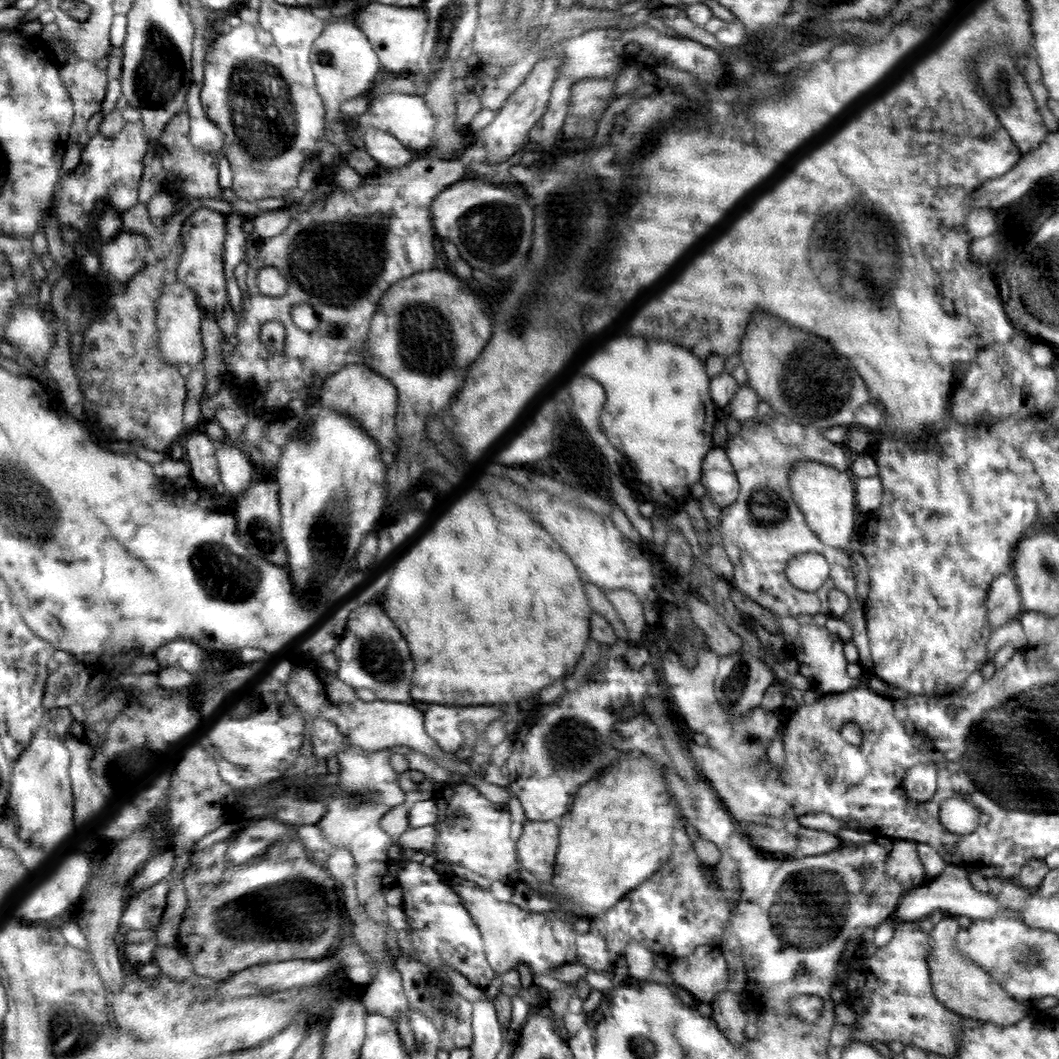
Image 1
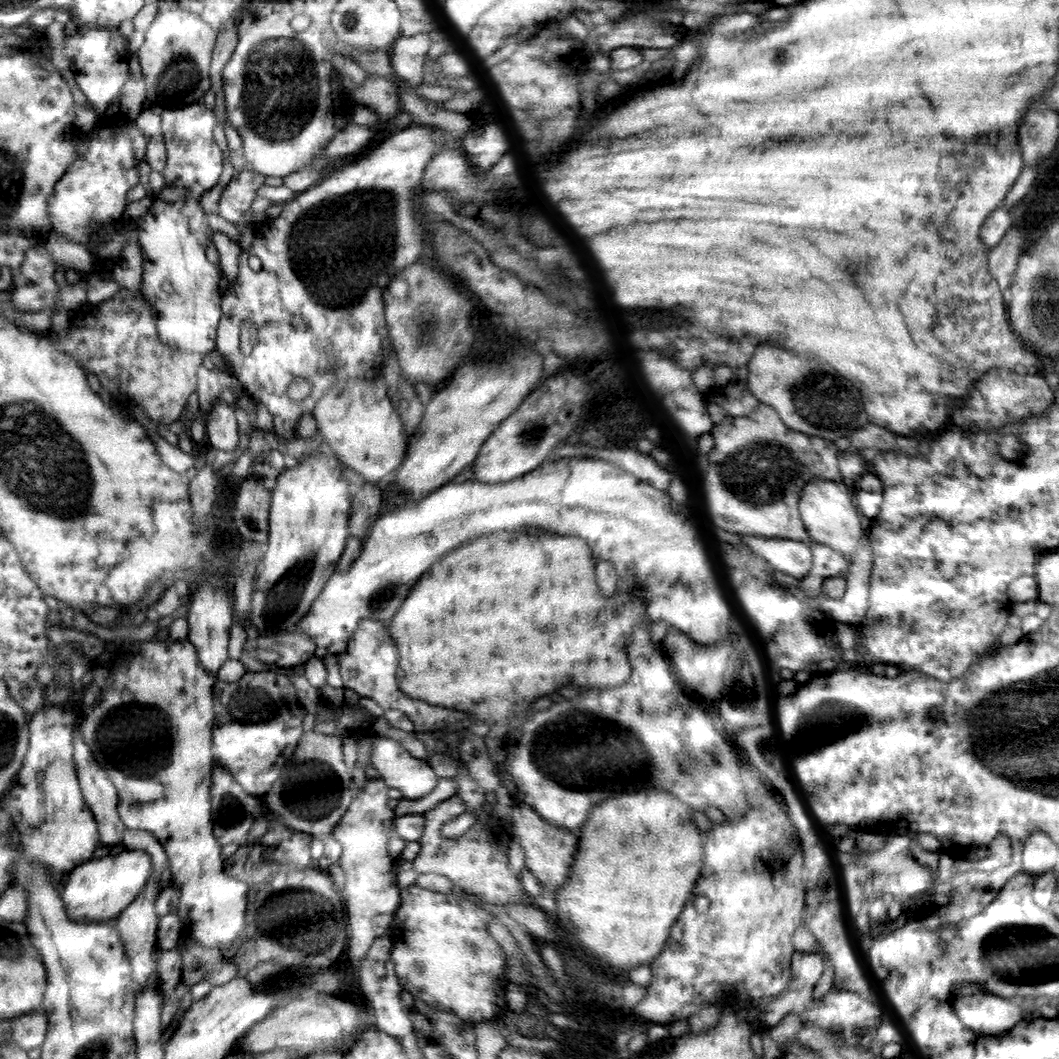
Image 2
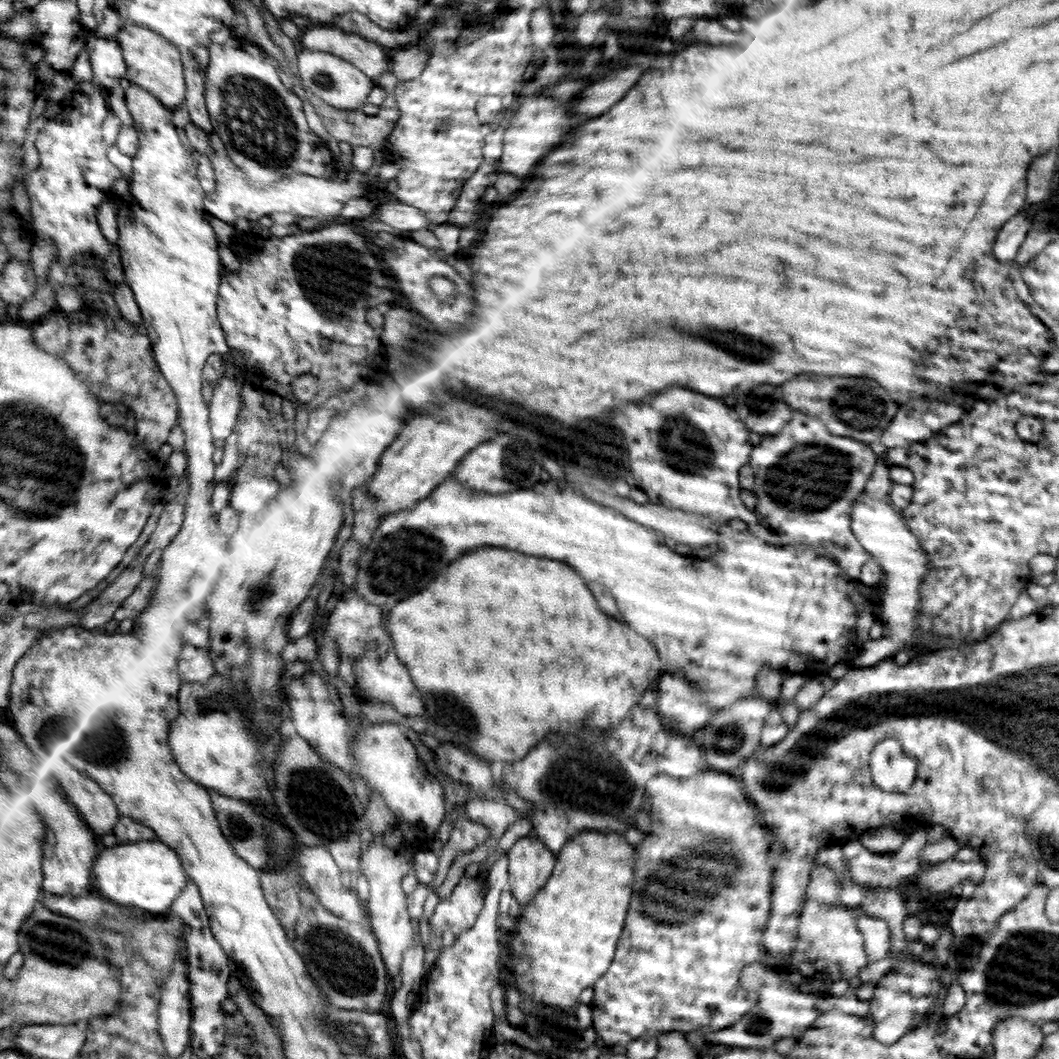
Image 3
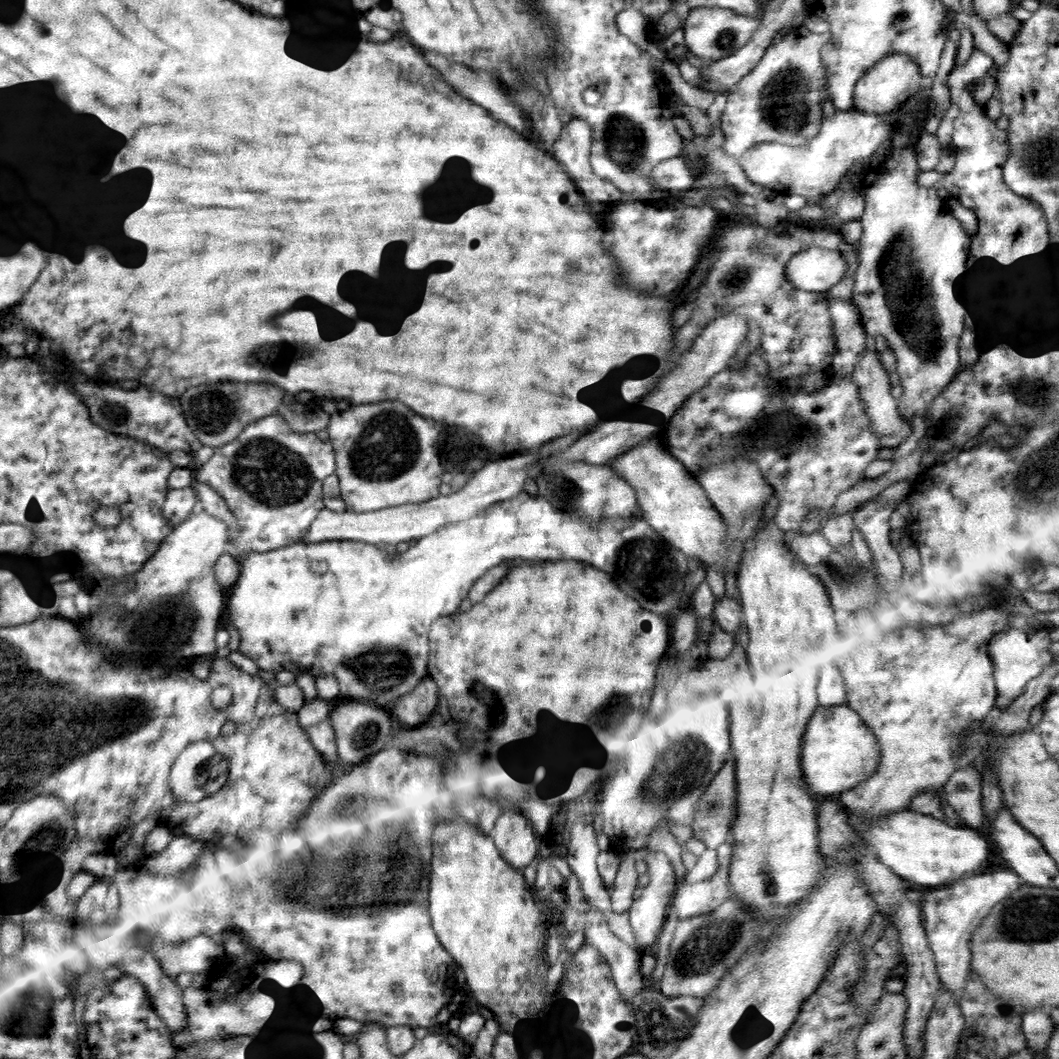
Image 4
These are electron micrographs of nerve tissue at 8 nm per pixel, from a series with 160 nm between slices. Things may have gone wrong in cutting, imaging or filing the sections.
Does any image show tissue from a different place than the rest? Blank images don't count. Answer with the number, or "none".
none

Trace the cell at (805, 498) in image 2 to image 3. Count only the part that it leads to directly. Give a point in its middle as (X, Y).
(879, 526)

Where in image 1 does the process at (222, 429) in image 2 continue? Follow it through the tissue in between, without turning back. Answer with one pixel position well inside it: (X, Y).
(237, 469)

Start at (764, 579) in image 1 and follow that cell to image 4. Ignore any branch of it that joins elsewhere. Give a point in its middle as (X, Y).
(271, 477)

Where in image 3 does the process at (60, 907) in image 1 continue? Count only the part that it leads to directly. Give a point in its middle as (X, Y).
(147, 877)

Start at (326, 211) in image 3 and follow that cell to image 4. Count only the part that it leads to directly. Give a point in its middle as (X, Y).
(813, 170)

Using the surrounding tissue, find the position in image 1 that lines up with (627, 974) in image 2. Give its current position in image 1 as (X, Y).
(578, 932)

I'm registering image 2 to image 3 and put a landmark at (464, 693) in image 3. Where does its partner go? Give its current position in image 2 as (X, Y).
(460, 689)

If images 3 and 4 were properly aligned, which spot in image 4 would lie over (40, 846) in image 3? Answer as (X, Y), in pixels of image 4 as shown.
(1036, 826)

